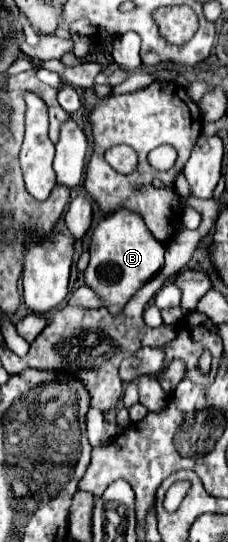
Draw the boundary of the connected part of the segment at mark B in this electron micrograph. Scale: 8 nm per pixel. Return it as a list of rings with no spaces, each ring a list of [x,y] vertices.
[[[119,208],[111,212],[109,216],[101,218],[101,222],[95,226],[91,234],[91,262],[85,270],[85,284],[91,286],[103,300],[107,300],[105,308],[115,312],[121,312],[123,306],[129,302],[129,298],[145,286],[151,276],[155,276],[163,266],[163,252],[165,246],[155,240],[155,236],[145,226],[143,218],[127,208]]]

